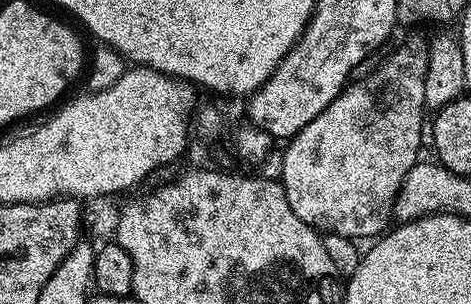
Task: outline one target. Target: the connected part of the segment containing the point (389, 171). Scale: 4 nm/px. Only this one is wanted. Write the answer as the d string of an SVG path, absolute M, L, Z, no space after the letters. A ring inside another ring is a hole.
M408 42L391 56L384 58L379 68L362 82L352 82L343 88L333 102L309 125L292 135L287 147L281 151L283 169L281 182L289 206L301 221L311 224L320 232L339 234L354 241L370 240L384 234L388 219L383 211L395 210L395 198L415 164L420 162L419 146L425 143L425 69L427 68L426 46Z

